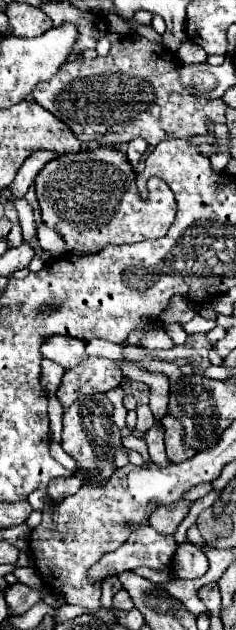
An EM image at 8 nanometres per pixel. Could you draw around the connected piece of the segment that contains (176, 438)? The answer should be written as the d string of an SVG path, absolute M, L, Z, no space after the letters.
M165 413L165 417L159 423L165 427L165 449L167 449L169 461L183 463L185 459L191 459L195 455L195 451L189 451L185 447L181 423L177 423L177 419L173 419L173 415L169 415L169 413Z

